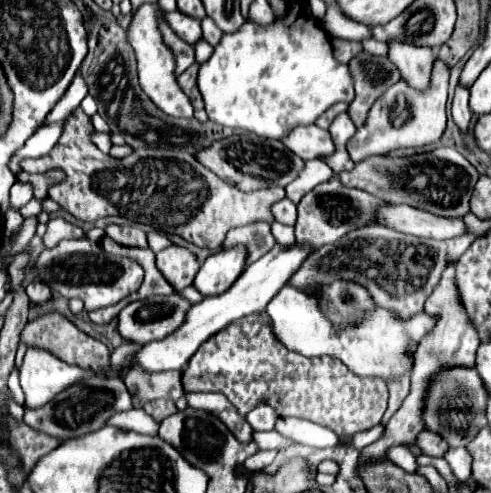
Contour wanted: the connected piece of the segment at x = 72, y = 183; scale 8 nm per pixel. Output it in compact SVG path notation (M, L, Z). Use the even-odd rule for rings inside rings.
M76 108L66 120L62 138L56 144L54 154L24 158L20 162L20 168L30 174L42 174L50 168L62 168L65 179L63 183L59 183L59 187L50 187L48 197L78 220L96 222L106 216L124 216L128 220L148 224L156 230L178 234L200 248L214 250L222 248L222 242L230 228L254 222L272 224L272 206L286 196L284 188L280 186L240 192L216 174L212 174L184 150L148 146L142 150L134 150L132 162L130 158L114 160L90 142L90 132L94 128L86 120L88 116L80 108Z

